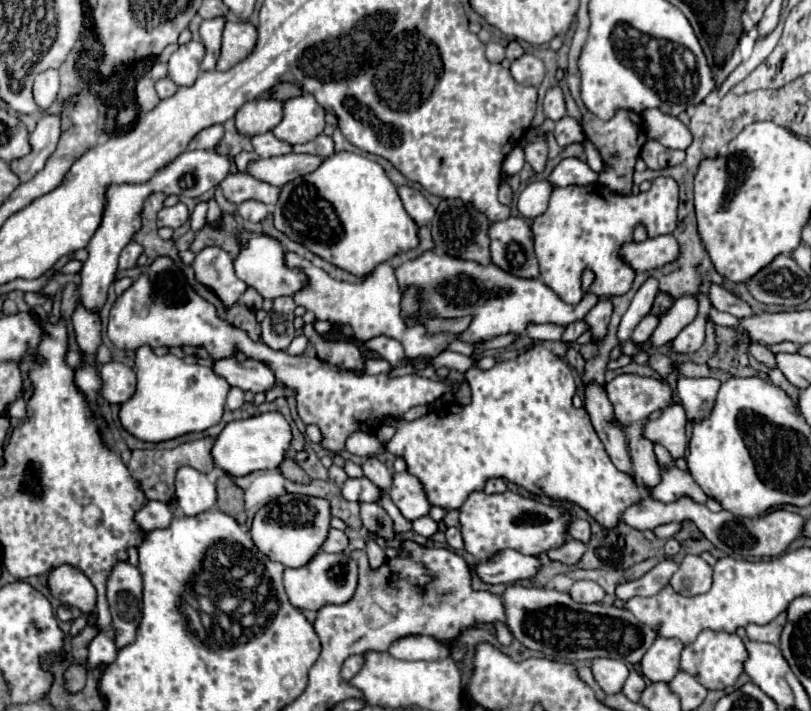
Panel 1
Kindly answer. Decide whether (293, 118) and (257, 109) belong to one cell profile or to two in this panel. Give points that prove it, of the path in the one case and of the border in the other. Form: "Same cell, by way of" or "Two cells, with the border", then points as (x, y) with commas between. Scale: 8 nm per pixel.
Two cells, with the border (272, 131), (282, 121), (283, 103)

